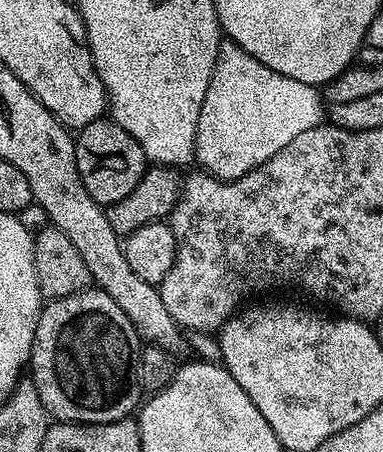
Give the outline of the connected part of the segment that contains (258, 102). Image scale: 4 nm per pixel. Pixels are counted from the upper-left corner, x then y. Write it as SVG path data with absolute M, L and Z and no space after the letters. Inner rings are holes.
M225 39L220 46L214 74L210 74L210 86L206 86L206 98L202 98L202 110L198 110L194 160L217 180L241 180L250 174L250 170L274 158L278 150L290 146L298 134L321 127L325 120L326 100L317 85L298 82L295 78L286 78L286 74L278 74L278 70L270 70L270 66L262 66L258 58L246 54L246 50L239 48L233 40Z

